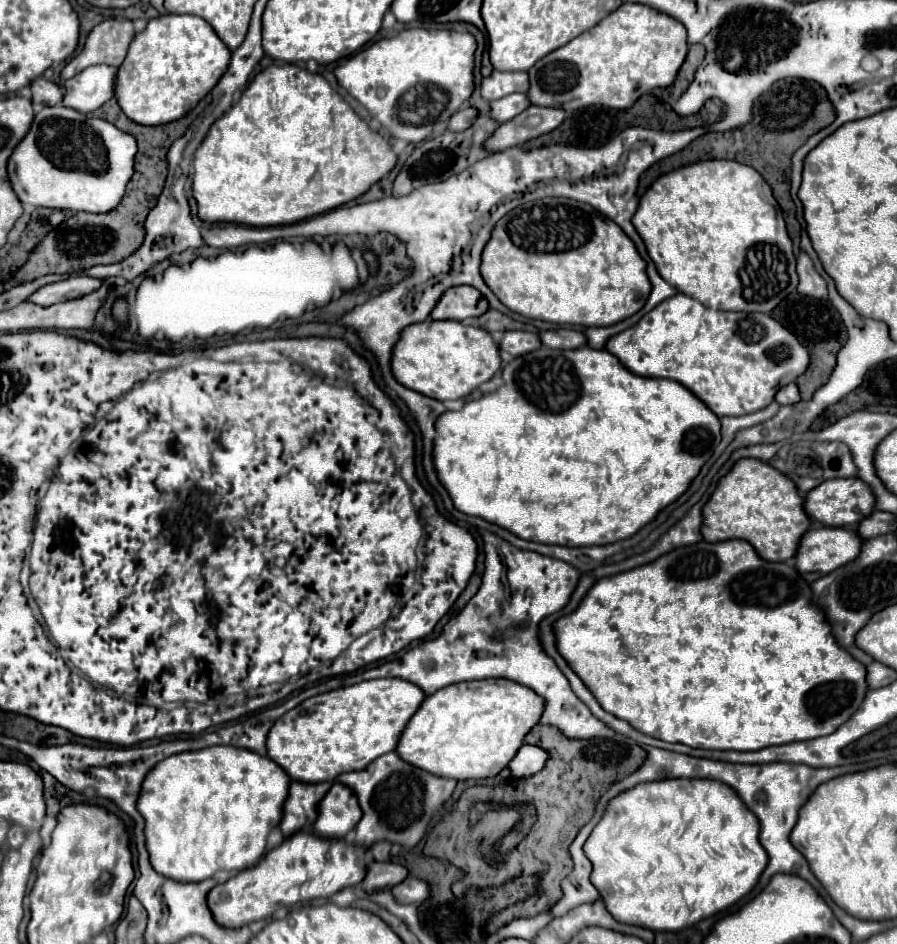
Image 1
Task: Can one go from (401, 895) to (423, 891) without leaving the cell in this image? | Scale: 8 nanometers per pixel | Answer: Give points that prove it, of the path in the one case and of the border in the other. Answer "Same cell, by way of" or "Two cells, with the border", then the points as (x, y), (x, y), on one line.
Same cell, by way of (412, 894)

